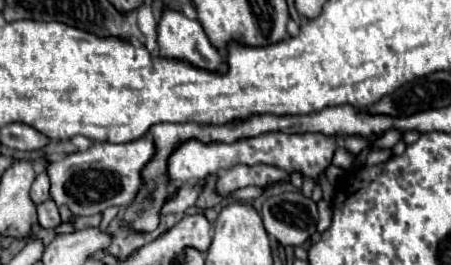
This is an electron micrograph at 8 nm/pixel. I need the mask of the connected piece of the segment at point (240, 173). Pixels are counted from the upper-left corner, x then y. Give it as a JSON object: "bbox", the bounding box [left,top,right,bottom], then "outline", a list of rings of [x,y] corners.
{"bbox":[215,164,287,200],"outline":[[[255,164],[255,166],[233,166],[219,174],[215,182],[217,194],[229,200],[229,195],[235,190],[247,188],[247,186],[265,186],[269,182],[287,182],[287,172],[275,166],[267,164]]]}

